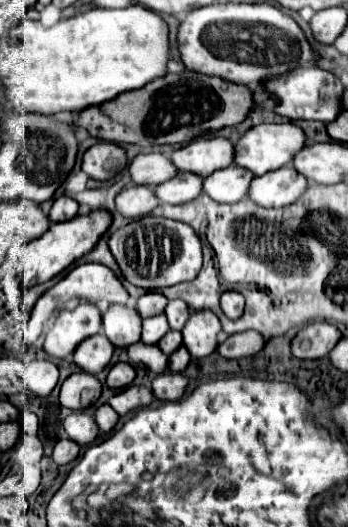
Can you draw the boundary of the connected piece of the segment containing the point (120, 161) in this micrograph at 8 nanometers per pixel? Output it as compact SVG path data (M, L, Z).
M101 141L97 145L93 145L91 149L87 149L87 153L83 155L83 165L81 169L97 181L109 181L113 179L117 173L121 173L127 165L127 155L125 149L115 145L115 143L107 143Z

